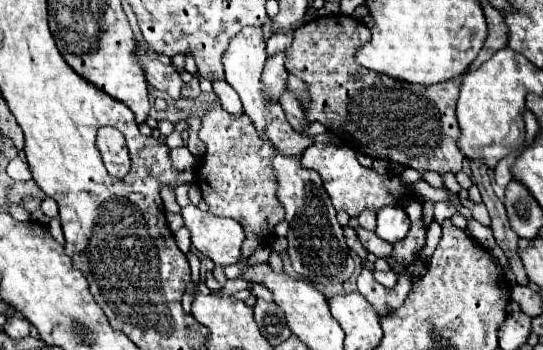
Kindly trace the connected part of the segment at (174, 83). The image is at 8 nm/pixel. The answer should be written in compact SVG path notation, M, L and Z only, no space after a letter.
M136 42L136 56L138 56L138 62L144 70L148 84L152 84L156 90L168 94L172 100L180 98L184 82L182 82L182 78L180 78L180 74L176 72L174 66L166 66L158 58L146 56L146 50L140 42Z

